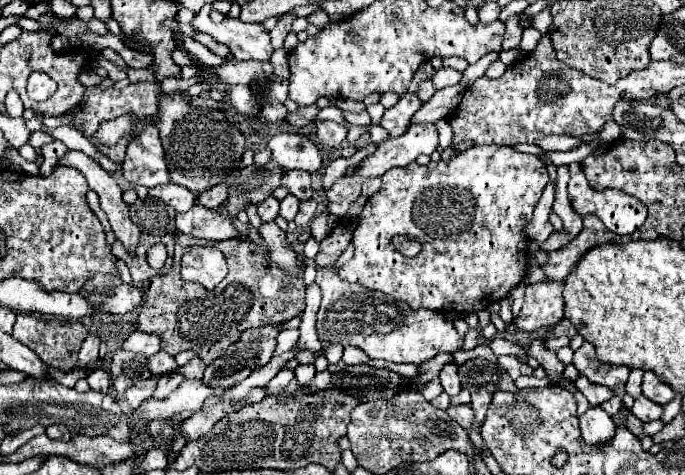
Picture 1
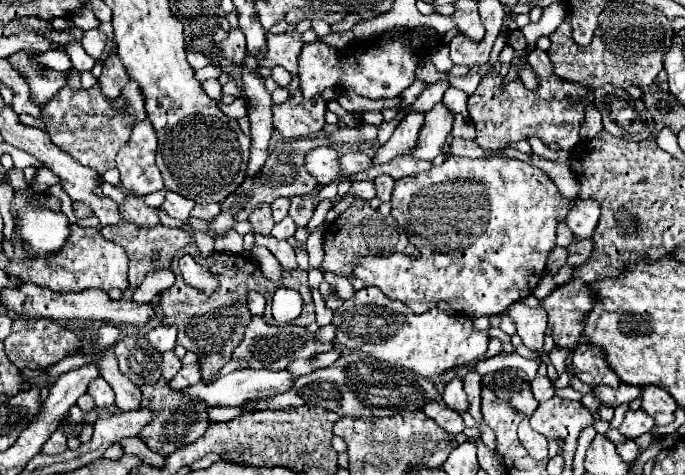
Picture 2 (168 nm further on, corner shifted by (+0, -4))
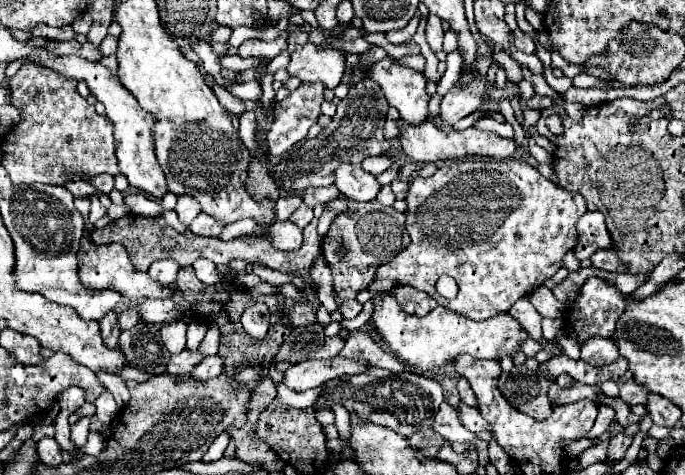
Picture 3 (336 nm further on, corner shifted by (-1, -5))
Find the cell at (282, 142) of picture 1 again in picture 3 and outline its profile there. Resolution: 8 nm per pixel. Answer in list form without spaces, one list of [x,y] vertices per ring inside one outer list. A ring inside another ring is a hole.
[[[341,163],[339,169],[335,171],[335,185],[337,189],[355,201],[371,201],[377,197],[381,191],[379,181],[361,169],[361,165],[351,165],[351,163]]]

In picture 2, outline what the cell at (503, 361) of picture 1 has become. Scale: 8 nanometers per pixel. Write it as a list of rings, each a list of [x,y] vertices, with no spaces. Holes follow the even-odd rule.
[[[542,374],[536,376],[536,378],[530,382],[530,388],[532,388],[532,394],[534,394],[534,398],[536,398],[538,402],[548,400],[548,398],[554,396],[554,386],[552,386],[552,382],[548,380],[546,374],[544,374],[544,376],[542,376]]]

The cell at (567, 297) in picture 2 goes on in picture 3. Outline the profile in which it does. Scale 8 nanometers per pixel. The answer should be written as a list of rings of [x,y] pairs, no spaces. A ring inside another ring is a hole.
[[[589,277],[569,311],[569,325],[579,335],[579,343],[589,337],[613,337],[615,323],[625,311],[625,295],[601,277]]]

